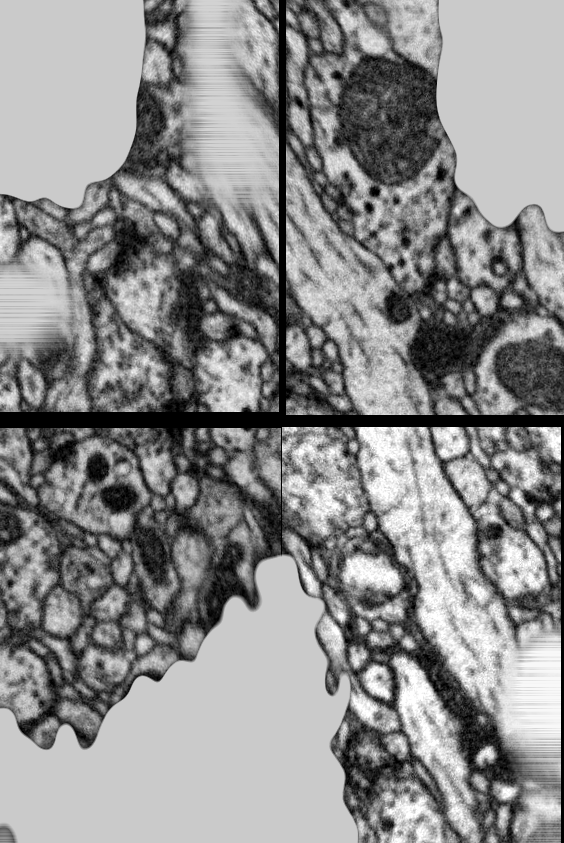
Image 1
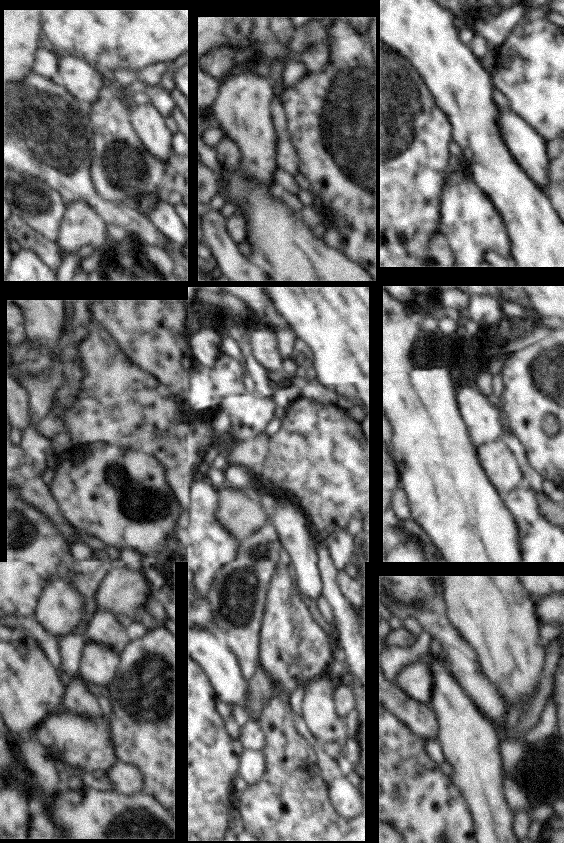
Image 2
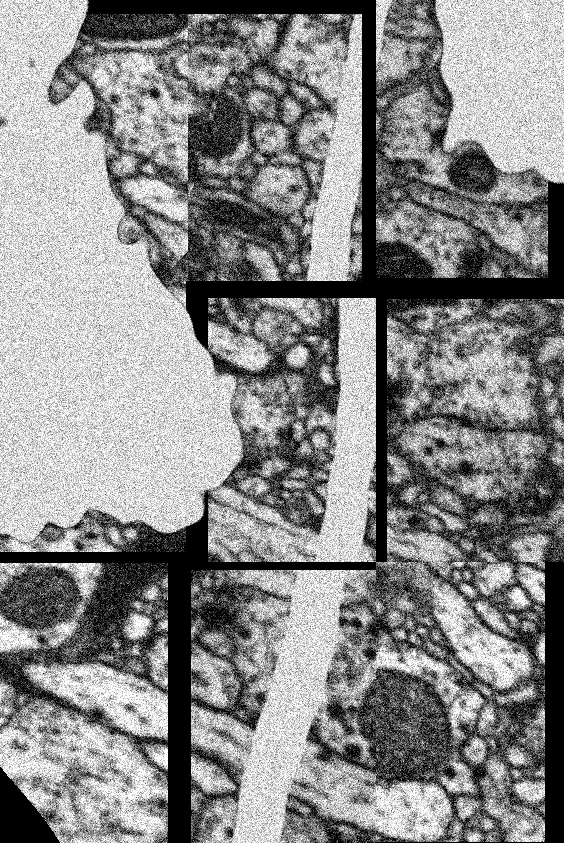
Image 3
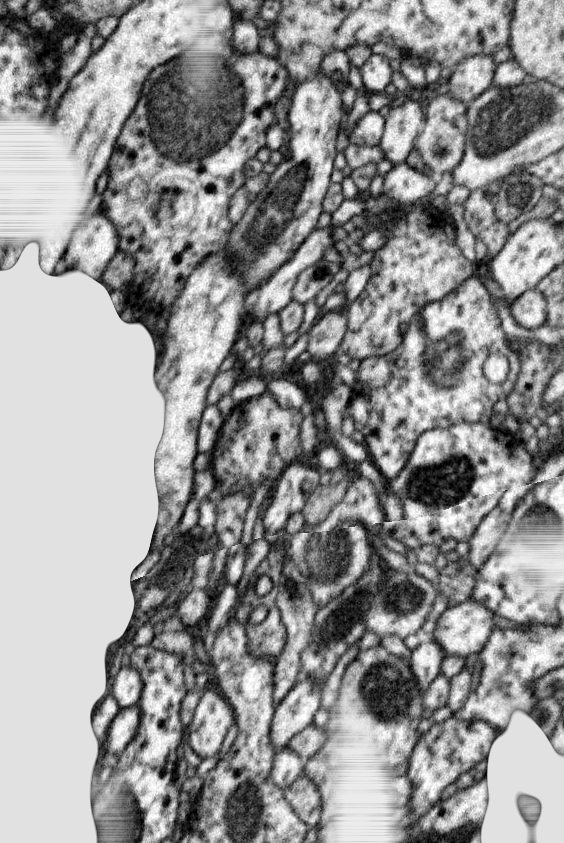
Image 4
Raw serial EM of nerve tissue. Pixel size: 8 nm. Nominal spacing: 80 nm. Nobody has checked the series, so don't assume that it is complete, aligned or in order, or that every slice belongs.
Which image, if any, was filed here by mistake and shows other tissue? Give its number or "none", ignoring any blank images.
none

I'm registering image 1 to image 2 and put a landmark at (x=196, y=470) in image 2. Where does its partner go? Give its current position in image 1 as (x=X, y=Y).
(x=186, y=468)

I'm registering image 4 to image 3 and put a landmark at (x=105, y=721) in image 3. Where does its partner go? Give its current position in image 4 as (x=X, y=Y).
(x=8, y=251)

